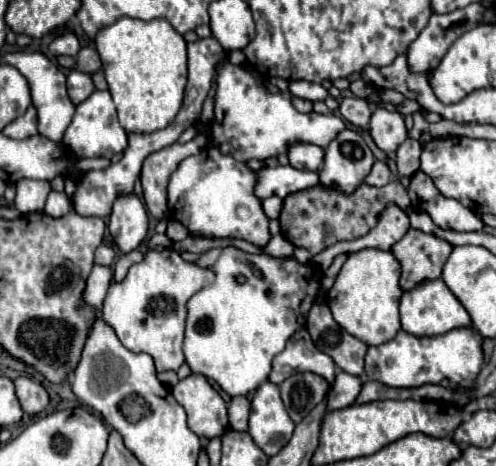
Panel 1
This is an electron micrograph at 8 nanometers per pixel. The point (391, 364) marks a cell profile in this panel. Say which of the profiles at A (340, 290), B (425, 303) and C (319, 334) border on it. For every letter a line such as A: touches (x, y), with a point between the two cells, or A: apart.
A: touches (386, 341)
B: touches (435, 335)
C: touches (363, 361)

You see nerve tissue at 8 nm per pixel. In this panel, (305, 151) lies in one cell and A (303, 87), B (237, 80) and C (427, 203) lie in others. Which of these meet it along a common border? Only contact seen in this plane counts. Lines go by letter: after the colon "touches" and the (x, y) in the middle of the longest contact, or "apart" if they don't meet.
A: apart
B: touches (304, 141)
C: apart

